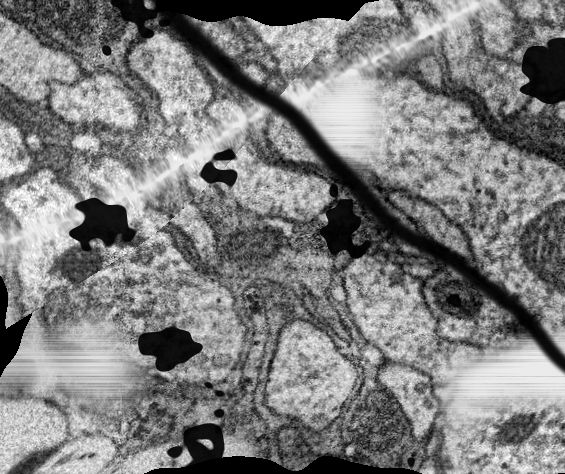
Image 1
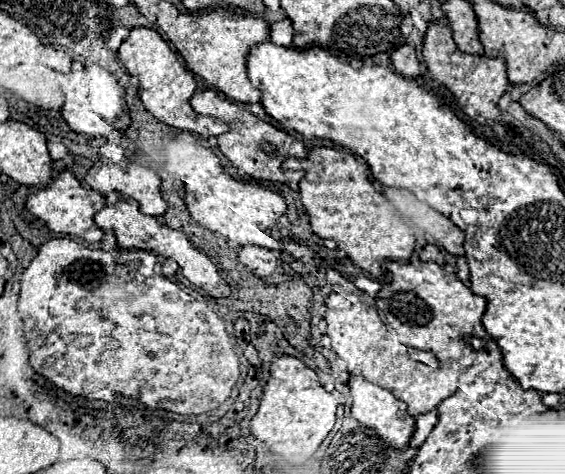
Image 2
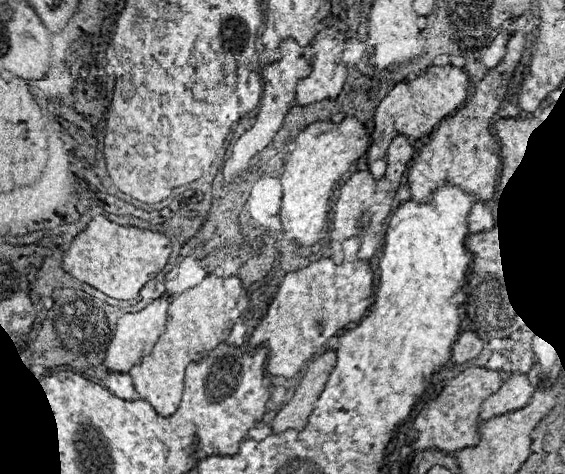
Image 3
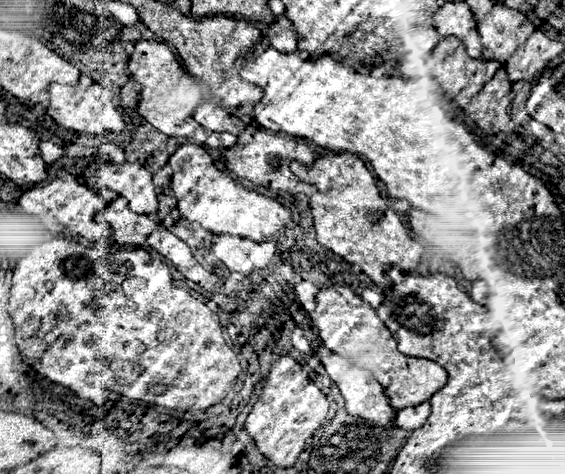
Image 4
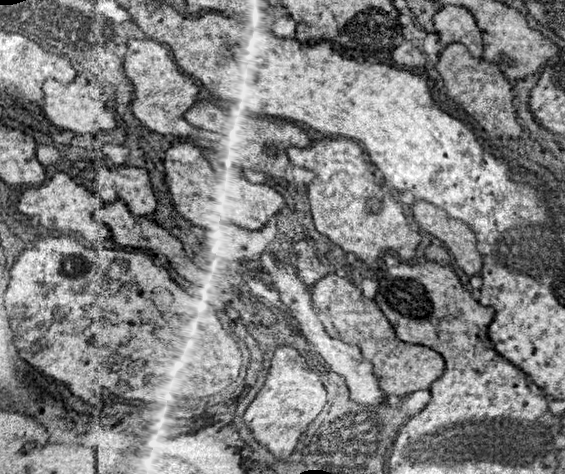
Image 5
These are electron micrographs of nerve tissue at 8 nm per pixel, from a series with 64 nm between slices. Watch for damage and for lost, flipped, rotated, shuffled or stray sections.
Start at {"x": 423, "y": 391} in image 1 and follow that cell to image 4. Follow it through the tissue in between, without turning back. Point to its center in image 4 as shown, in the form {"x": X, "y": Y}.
{"x": 364, "y": 397}

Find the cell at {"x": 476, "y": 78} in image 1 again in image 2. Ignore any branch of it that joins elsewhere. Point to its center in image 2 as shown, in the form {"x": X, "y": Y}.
{"x": 479, "y": 83}

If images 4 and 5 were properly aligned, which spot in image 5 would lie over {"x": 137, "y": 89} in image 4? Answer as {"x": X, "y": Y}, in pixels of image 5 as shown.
{"x": 134, "y": 89}

